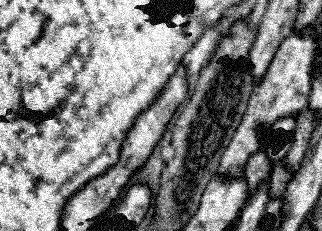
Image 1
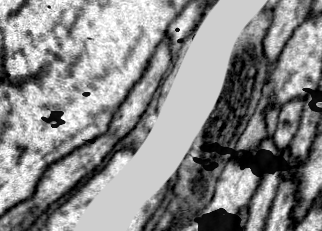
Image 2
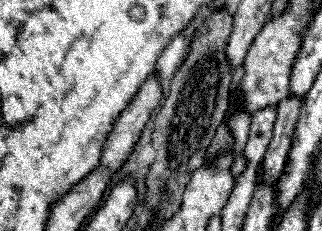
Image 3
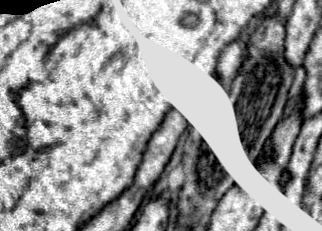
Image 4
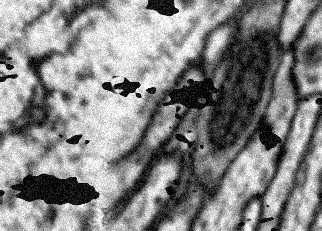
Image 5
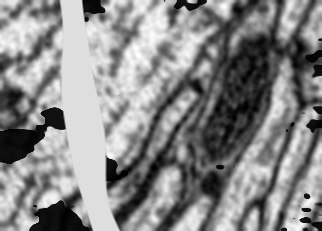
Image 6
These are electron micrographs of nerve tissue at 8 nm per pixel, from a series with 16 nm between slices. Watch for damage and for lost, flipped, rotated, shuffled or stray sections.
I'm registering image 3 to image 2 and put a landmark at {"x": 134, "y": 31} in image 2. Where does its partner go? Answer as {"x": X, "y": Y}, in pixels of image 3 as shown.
{"x": 121, "y": 64}

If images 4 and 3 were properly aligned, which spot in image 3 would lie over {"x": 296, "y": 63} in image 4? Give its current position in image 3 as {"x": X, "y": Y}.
{"x": 237, "y": 58}

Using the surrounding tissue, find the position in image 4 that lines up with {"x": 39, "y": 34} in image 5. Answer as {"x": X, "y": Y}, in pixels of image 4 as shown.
{"x": 18, "y": 64}

